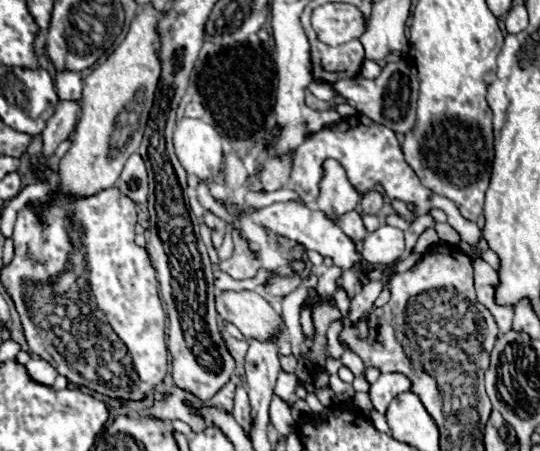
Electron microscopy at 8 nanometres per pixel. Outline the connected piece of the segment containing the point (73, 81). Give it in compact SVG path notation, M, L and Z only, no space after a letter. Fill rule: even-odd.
M56 71L56 91L60 99L82 97L82 77L78 71Z

